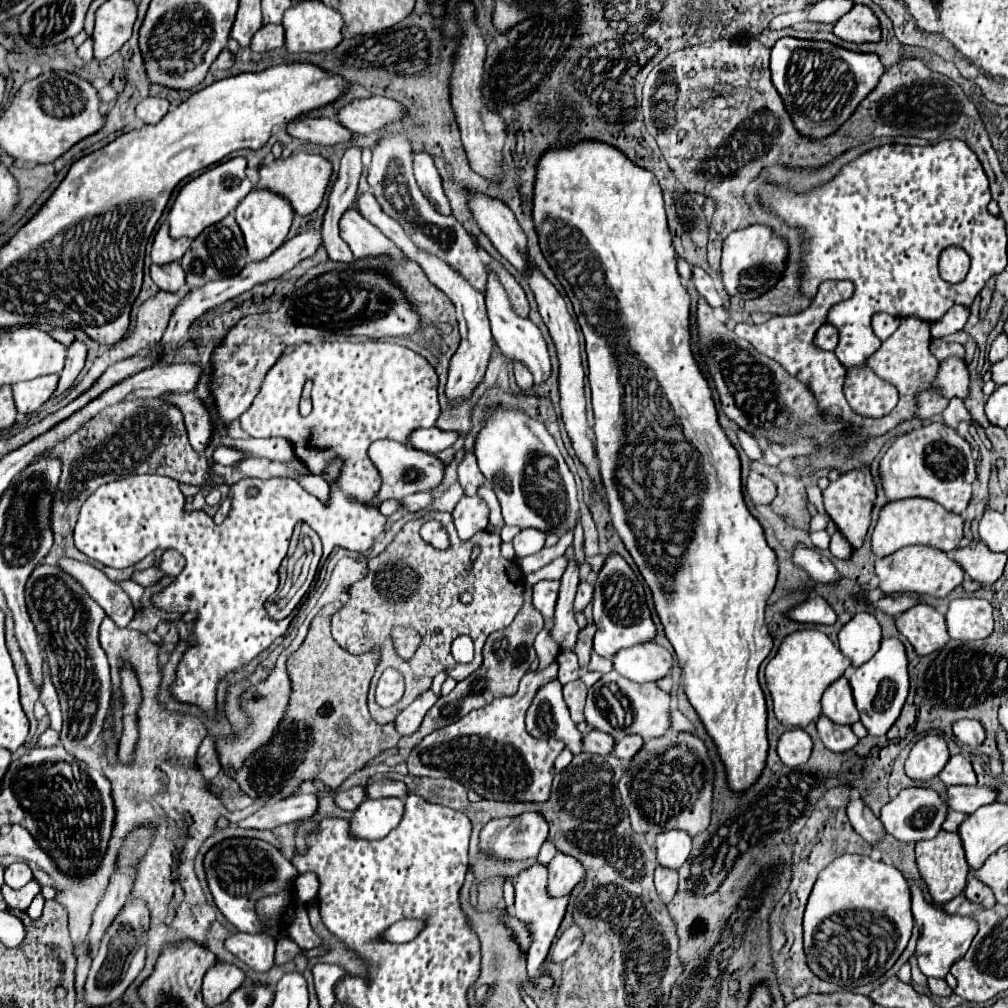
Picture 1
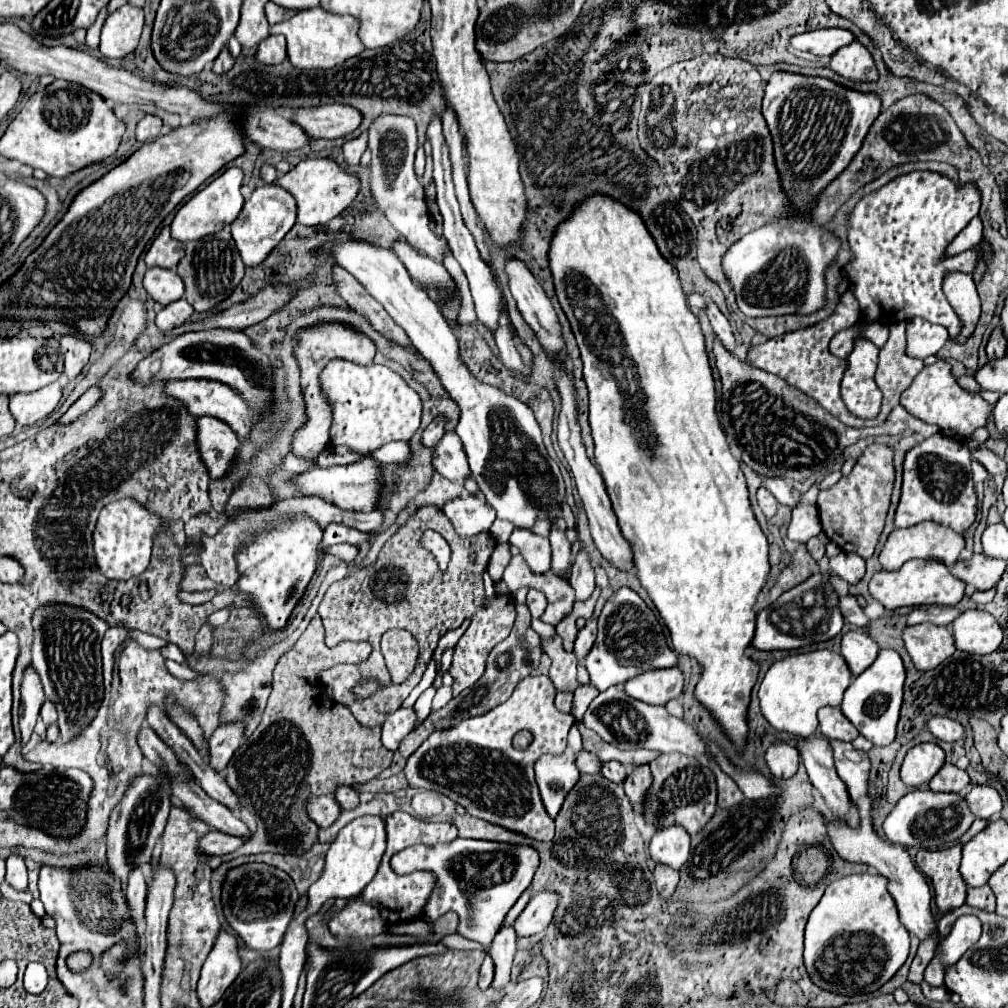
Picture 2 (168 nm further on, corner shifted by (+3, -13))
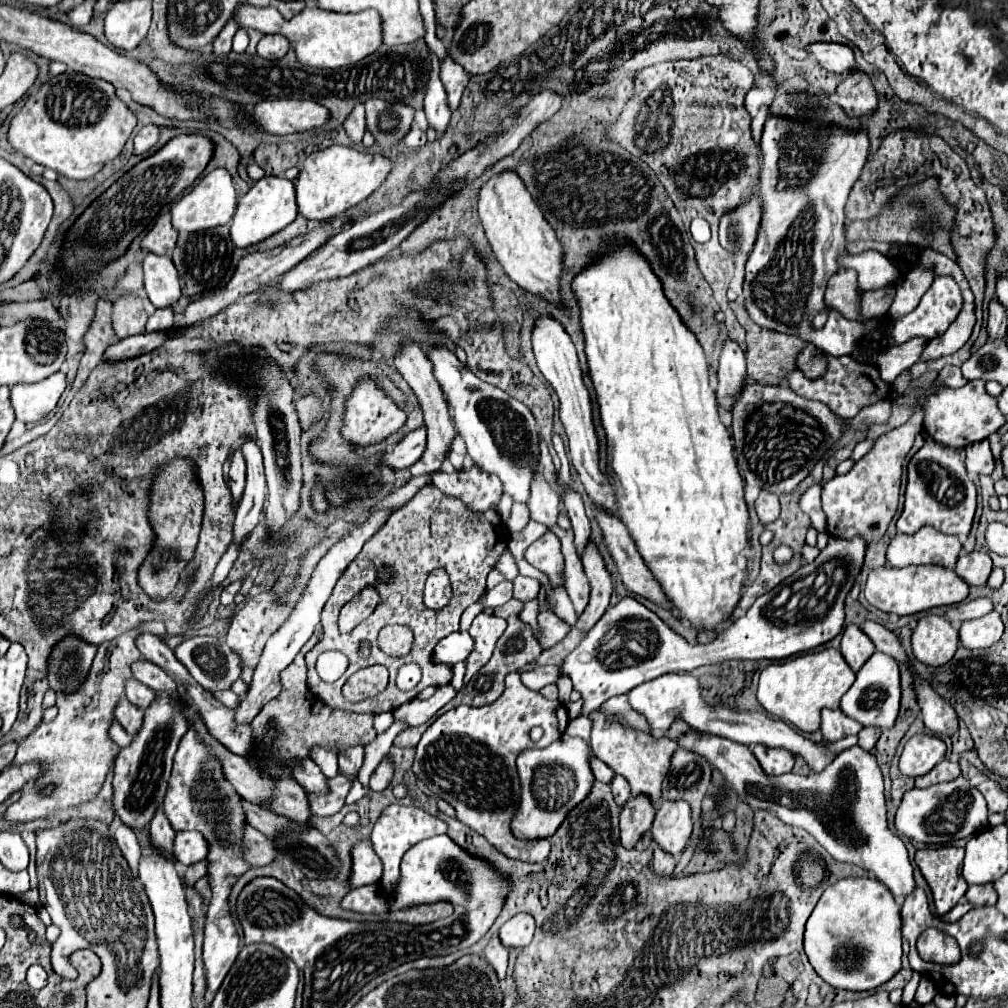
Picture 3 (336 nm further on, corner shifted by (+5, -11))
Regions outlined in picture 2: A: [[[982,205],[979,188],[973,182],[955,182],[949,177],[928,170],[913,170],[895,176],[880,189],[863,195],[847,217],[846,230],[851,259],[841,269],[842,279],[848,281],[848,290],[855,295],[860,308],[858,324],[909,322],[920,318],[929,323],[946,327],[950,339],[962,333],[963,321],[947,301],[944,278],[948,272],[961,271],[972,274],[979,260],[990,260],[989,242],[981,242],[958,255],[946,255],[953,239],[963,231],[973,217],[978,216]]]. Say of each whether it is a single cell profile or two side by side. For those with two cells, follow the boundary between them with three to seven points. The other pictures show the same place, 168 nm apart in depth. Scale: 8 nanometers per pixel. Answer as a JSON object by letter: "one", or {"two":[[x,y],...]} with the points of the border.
{"A":"one"}

